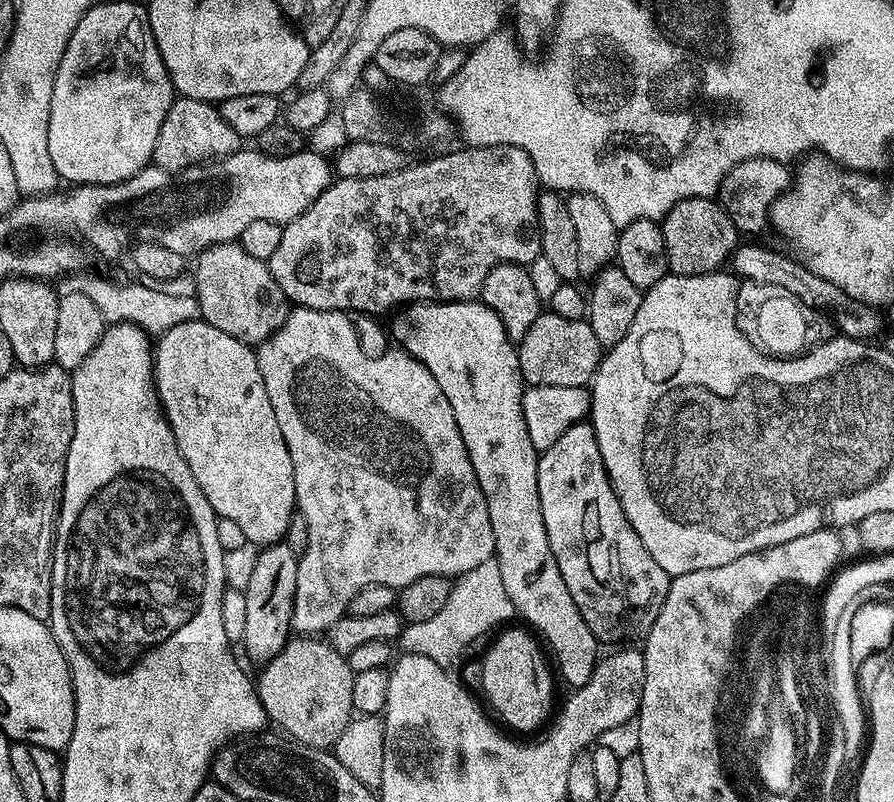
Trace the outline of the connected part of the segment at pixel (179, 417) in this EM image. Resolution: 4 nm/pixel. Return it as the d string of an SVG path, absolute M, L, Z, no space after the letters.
M203 319L186 321L184 324L174 325L155 341L154 383L164 414L168 417L168 424L176 439L178 450L182 454L186 466L190 466L190 474L194 474L194 482L198 482L202 494L210 502L216 515L225 516L236 522L238 530L242 530L242 534L246 534L249 545L267 546L281 543L285 539L288 523L292 520L296 508L294 466L290 462L290 450L286 446L286 438L282 438L282 430L278 430L278 418L274 418L274 406L270 406L270 398L266 394L266 386L262 382L260 364L256 361L256 352L243 340L204 323Z

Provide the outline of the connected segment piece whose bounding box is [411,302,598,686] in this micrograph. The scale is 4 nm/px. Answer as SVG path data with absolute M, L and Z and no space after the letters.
M420 302L411 312L412 340L416 343L414 355L430 374L434 374L434 382L442 386L442 394L446 394L446 402L450 402L450 410L454 410L454 422L462 434L478 486L486 498L496 543L494 558L502 570L502 584L506 586L506 594L510 594L515 615L525 616L548 639L566 683L571 686L585 684L598 668L598 641L590 626L586 626L578 606L574 606L574 598L570 598L570 590L566 590L566 582L562 582L562 574L546 538L538 494L538 453L532 445L528 423L524 421L526 385L520 375L517 345L506 334L497 312L483 302Z

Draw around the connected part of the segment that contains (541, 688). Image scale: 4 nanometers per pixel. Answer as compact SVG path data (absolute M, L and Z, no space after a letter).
M504 632L482 656L482 692L488 695L492 708L516 732L532 732L549 723L552 708L552 672L540 653L540 648L524 632Z

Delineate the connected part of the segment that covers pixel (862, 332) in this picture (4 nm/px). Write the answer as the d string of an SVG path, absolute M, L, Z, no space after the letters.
M744 244L732 253L730 257L730 268L740 280L753 280L759 284L769 284L770 286L780 286L786 290L786 294L793 301L795 299L800 304L805 304L808 308L817 308L820 312L829 312L838 323L841 324L843 335L849 338L868 338L878 328L878 320L869 307L861 306L857 301L850 300L834 282L826 282L818 274L814 274L803 262L797 259L783 256L780 252L775 252L772 248L763 248L760 244Z

